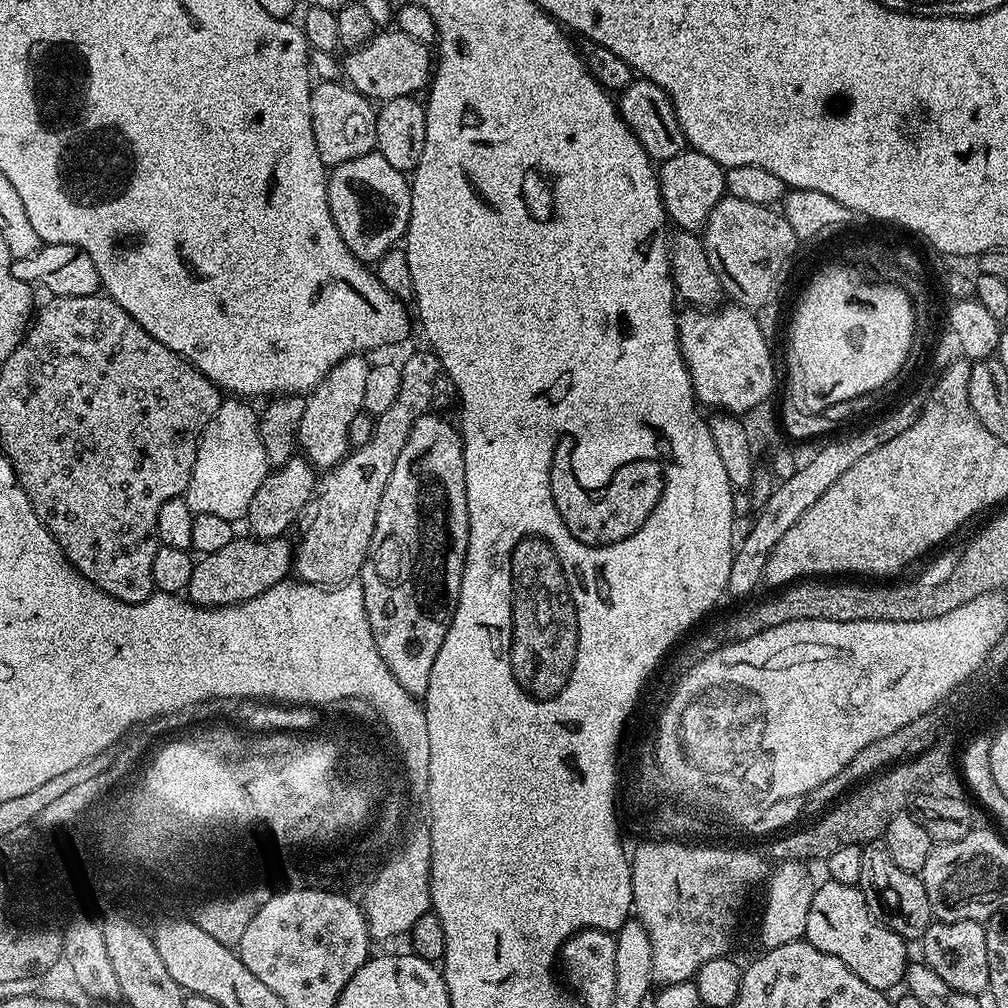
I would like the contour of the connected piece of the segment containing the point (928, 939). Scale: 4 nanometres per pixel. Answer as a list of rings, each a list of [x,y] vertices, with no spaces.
[[[936,920],[924,931],[918,944],[918,947],[924,951],[923,963],[928,964],[930,970],[934,970],[934,974],[938,974],[938,978],[942,978],[942,982],[946,982],[946,986],[950,986],[950,990],[958,990],[962,994],[970,994],[971,996],[987,993],[990,982],[990,958],[986,950],[988,933],[989,929],[978,920],[967,920],[966,922]]]

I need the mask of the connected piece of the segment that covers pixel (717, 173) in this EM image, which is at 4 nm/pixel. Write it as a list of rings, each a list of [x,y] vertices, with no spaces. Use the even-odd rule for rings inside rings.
[[[691,150],[674,154],[674,158],[659,165],[660,196],[664,200],[669,221],[673,225],[676,223],[679,231],[703,233],[710,210],[714,210],[714,206],[718,206],[720,199],[726,195],[724,174],[725,169],[714,162],[714,158],[706,158],[706,154]]]

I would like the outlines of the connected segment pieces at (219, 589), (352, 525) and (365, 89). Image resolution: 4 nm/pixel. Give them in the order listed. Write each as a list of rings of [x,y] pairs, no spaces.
[[[233,538],[230,546],[222,546],[209,556],[200,556],[194,563],[194,574],[186,589],[187,599],[203,608],[221,608],[227,604],[240,604],[281,583],[290,572],[290,564],[284,560],[240,560],[240,540]]]
[[[423,350],[424,352],[416,352],[413,356],[408,356],[405,360],[402,360],[400,364],[400,373],[402,374],[402,386],[398,390],[398,398],[394,398],[394,406],[390,406],[390,410],[386,410],[386,414],[375,417],[372,425],[372,433],[370,434],[370,442],[366,442],[366,446],[361,448],[352,448],[348,455],[340,461],[334,468],[329,468],[317,479],[316,489],[313,490],[311,498],[308,499],[308,503],[304,506],[304,511],[298,520],[298,529],[300,528],[300,545],[296,548],[296,564],[294,560],[294,572],[297,572],[299,579],[305,584],[318,584],[321,586],[335,586],[338,584],[344,584],[347,580],[354,580],[359,577],[360,573],[365,571],[368,564],[368,547],[372,541],[372,535],[374,534],[374,522],[378,518],[378,506],[380,505],[380,499],[382,498],[382,490],[386,490],[386,482],[390,482],[390,474],[394,470],[394,462],[398,462],[398,454],[402,454],[402,446],[406,442],[409,430],[412,429],[412,423],[418,419],[419,416],[431,416],[439,413],[440,408],[444,408],[448,403],[453,403],[454,389],[450,378],[444,373],[444,367],[440,365],[440,360],[436,357],[436,353],[431,350]]]
[[[398,30],[377,31],[372,39],[360,48],[351,49],[347,55],[342,60],[343,79],[373,102],[423,93],[429,87],[434,71],[433,49]]]

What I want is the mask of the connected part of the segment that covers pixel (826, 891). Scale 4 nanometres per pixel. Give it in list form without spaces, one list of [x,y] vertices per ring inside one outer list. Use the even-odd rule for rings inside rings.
[[[825,879],[817,887],[810,902],[810,918],[806,918],[803,939],[826,954],[834,954],[862,982],[881,990],[889,990],[905,979],[910,963],[909,945],[894,930],[881,924],[866,906],[866,898],[854,884],[839,884]]]

